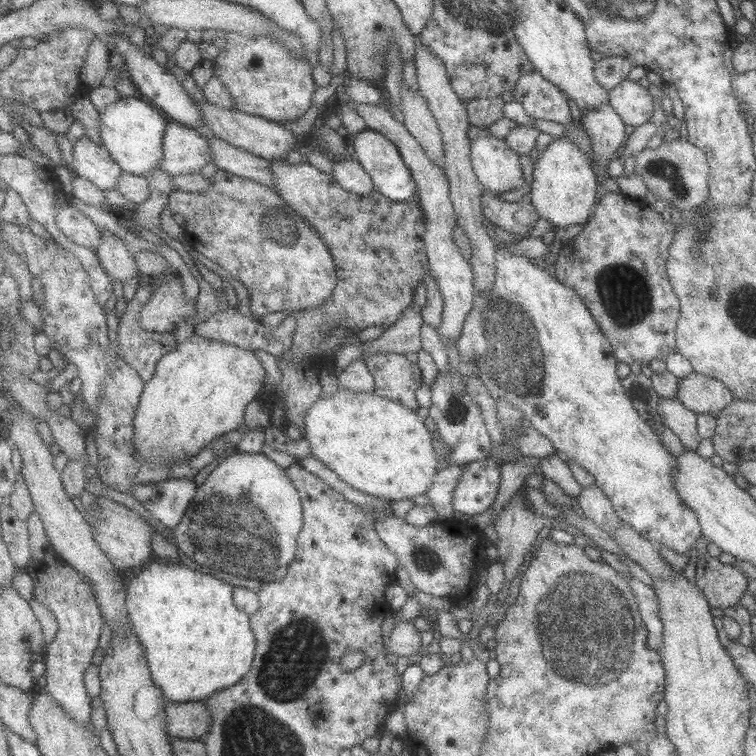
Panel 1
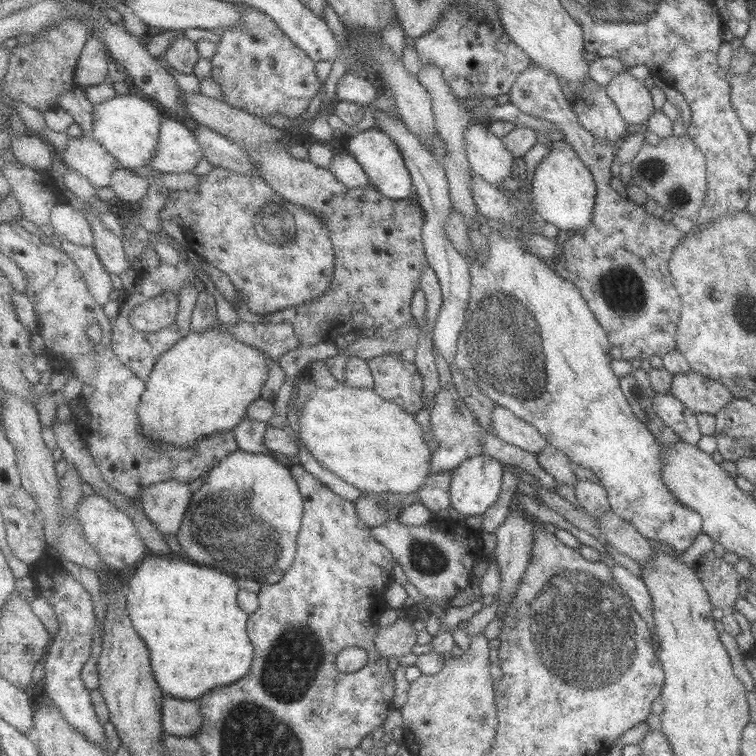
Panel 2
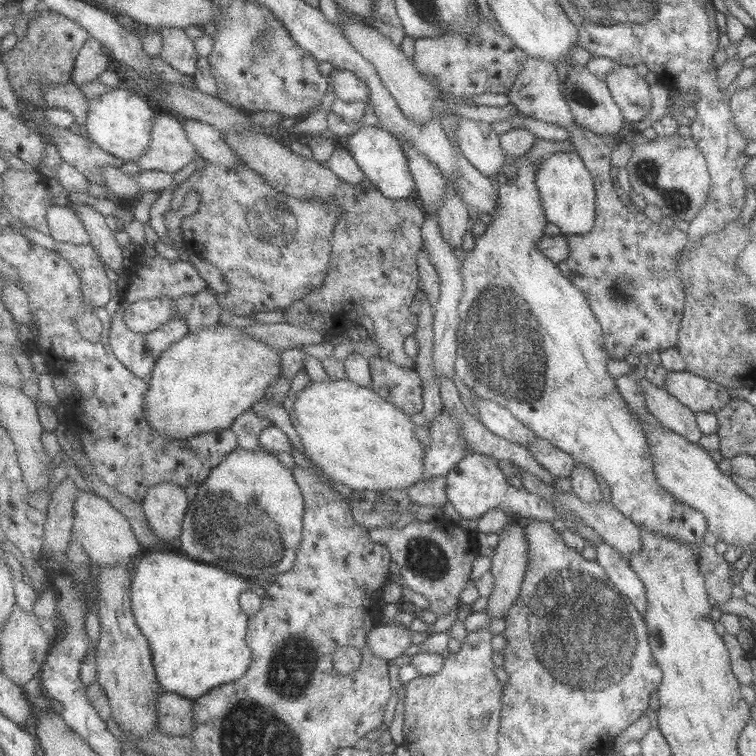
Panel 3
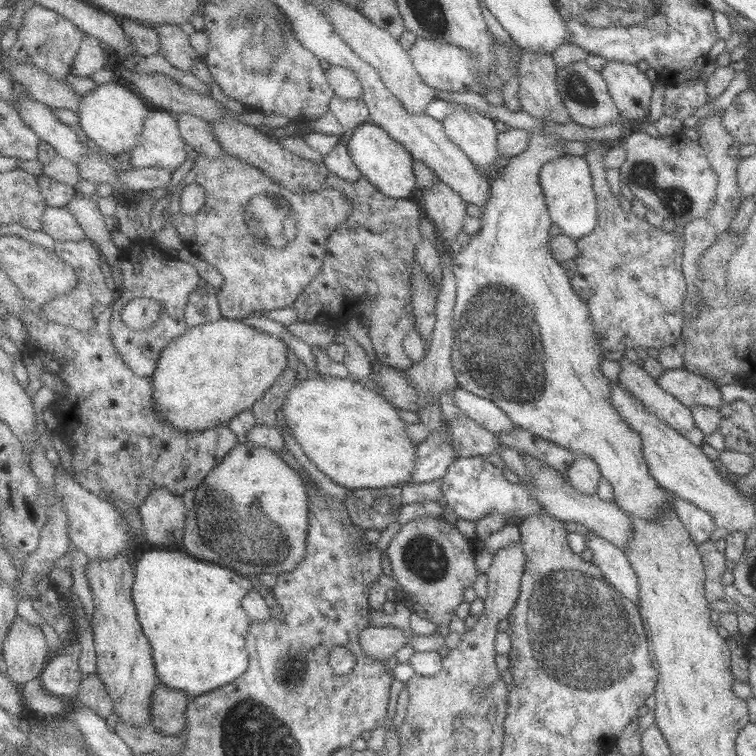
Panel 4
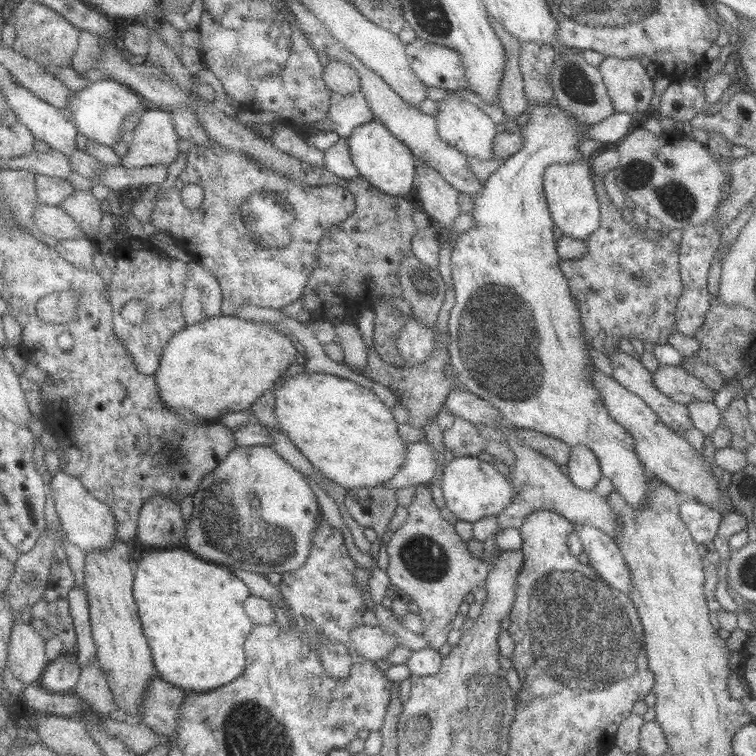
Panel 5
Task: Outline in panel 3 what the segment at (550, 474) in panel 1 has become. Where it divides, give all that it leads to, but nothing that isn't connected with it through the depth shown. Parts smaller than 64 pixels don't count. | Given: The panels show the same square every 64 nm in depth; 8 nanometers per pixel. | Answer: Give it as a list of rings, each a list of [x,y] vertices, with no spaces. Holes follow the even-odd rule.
[[[536,437],[526,447],[554,478],[571,478],[572,469],[576,464],[571,454],[565,453],[563,450],[556,448],[551,442],[548,442],[548,440],[540,437]]]

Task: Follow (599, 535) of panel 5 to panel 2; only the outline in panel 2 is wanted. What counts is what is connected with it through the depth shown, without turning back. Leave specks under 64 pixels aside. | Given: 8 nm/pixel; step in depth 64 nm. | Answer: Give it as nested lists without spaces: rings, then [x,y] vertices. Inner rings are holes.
[[[609,554],[601,556],[601,561],[606,564],[606,566],[610,566],[616,584],[628,594],[628,597],[632,600],[632,604],[634,604],[636,613],[640,614],[646,623],[648,623],[649,630],[652,630],[652,627],[654,627],[654,618],[652,616],[654,606],[652,604],[650,590],[648,590],[643,579],[630,573],[624,566],[614,561],[614,558]]]

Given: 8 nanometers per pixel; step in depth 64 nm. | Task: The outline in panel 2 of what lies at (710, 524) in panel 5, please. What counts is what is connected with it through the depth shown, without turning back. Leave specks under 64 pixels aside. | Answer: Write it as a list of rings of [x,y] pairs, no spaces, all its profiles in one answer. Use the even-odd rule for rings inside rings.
[[[523,175],[515,184],[504,189],[506,195],[509,197],[510,204],[514,204],[516,207],[520,205],[522,208],[523,212],[519,212],[519,217],[523,220],[524,225],[522,225],[522,227],[517,227],[517,229],[520,230],[520,234],[514,238],[512,238],[512,236],[506,237],[503,236],[498,229],[494,229],[487,237],[488,242],[490,242],[490,247],[488,247],[488,250],[490,251],[488,251],[488,255],[486,255],[483,260],[476,258],[475,260],[470,261],[470,298],[468,298],[467,308],[464,310],[465,325],[461,329],[459,335],[455,363],[458,365],[458,370],[460,370],[461,374],[464,374],[468,380],[476,382],[478,388],[482,390],[482,393],[492,400],[495,405],[510,410],[517,418],[534,426],[534,428],[548,440],[548,443],[564,452],[568,458],[571,458],[575,466],[592,470],[598,477],[600,484],[606,489],[608,500],[613,511],[618,514],[618,516],[624,518],[624,520],[632,523],[644,538],[649,541],[670,546],[678,554],[682,554],[694,543],[698,534],[703,533],[702,517],[689,506],[682,504],[678,498],[672,494],[672,491],[668,490],[668,486],[664,484],[662,478],[662,465],[664,465],[662,464],[662,445],[658,442],[656,436],[648,430],[648,426],[633,414],[628,400],[624,397],[620,386],[620,378],[614,374],[611,368],[611,362],[614,358],[611,355],[611,345],[607,340],[606,332],[602,329],[602,326],[597,322],[594,314],[590,311],[586,300],[582,297],[581,291],[573,284],[573,282],[562,279],[555,270],[552,270],[552,268],[546,264],[546,260],[530,253],[530,251],[526,251],[526,240],[537,233],[532,230],[534,230],[534,224],[539,216],[536,210],[534,210],[534,203],[532,203],[532,200],[534,200],[534,197],[532,197],[533,188],[522,189],[522,185],[526,186],[526,183],[524,182],[526,180],[525,176],[526,175]]]

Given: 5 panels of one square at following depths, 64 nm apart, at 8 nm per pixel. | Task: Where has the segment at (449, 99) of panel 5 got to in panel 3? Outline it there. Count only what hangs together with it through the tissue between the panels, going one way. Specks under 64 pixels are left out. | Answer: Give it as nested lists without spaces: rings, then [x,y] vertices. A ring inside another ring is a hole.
[[[460,117],[456,127],[456,138],[464,156],[476,169],[495,181],[502,179],[502,166],[506,154],[500,146],[499,135],[490,123]]]

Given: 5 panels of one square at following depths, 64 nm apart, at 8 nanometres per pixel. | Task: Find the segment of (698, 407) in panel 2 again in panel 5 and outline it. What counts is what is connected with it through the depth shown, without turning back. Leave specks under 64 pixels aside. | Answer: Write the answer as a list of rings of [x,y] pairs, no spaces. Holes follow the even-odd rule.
[[[660,365],[654,371],[653,380],[664,397],[686,406],[692,402],[713,402],[716,394],[706,388],[700,378],[692,376],[680,365]]]

